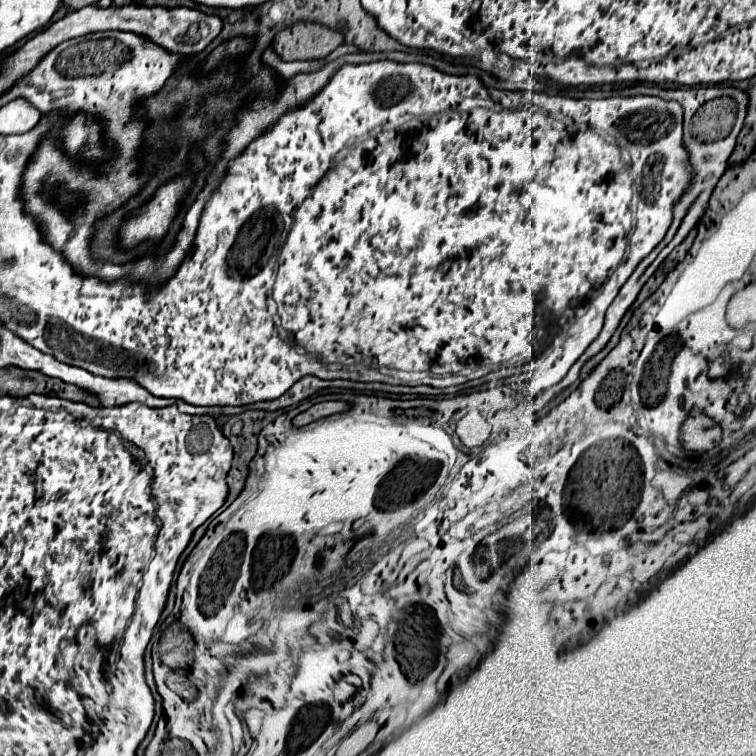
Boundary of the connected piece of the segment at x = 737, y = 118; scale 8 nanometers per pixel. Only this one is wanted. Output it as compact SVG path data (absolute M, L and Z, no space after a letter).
M635 83L625 87L619 93L621 96L650 95L677 101L683 107L685 117L685 133L683 147L687 151L687 165L693 169L693 177L685 193L673 205L673 225L671 231L677 229L677 223L685 217L689 205L697 199L705 185L715 185L723 171L727 169L727 159L735 147L735 139L743 127L743 117L747 109L747 93L737 87L695 87L695 89L675 89L669 91L658 85Z

